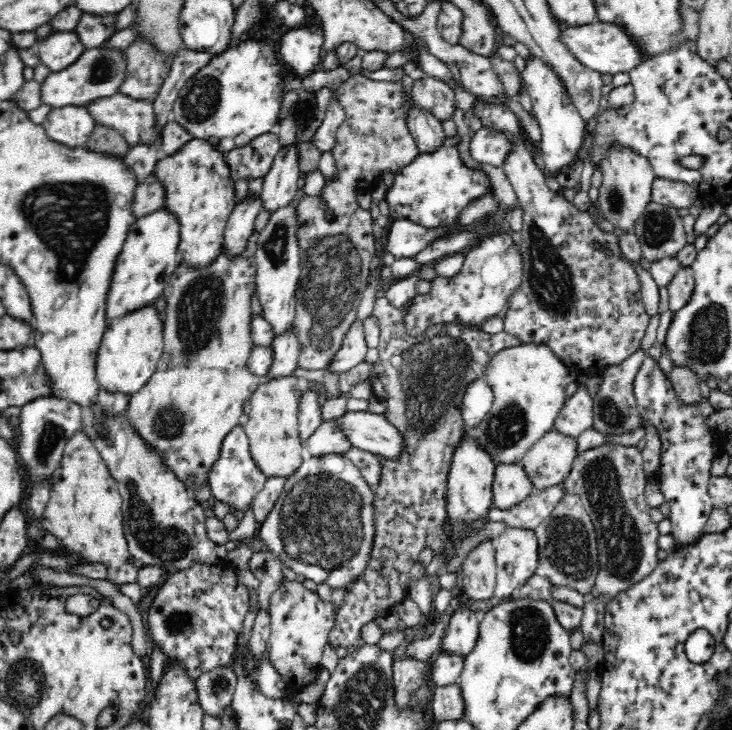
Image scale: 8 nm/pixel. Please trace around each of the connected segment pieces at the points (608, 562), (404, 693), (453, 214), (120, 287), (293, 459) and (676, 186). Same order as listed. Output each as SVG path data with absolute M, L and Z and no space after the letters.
M608 443L577 453L570 473L562 483L565 494L578 496L592 519L597 533L600 572L596 576L590 598L605 596L607 604L610 600L614 600L618 592L625 591L631 584L646 576L646 573L649 573L659 561L656 553L659 550L658 540L661 535L658 524L650 519L651 507L645 498L647 477L643 470L643 463L640 446L620 446Z
M396 658L392 665L392 680L394 685L395 707L407 710L409 696L419 685L421 670L426 662L413 658Z
M456 132L454 136L447 138L444 136L443 141L434 148L433 151L418 153L407 165L402 165L397 171L394 171L394 182L392 186L387 188L384 202L388 203L389 214L394 219L408 219L420 224L421 227L436 230L443 228L445 232L456 231L462 224L462 214L468 208L470 202L480 200L482 196L486 196L492 188L492 182L488 174L480 168L468 168L460 156L460 142L462 142L462 134Z
M162 207L137 220L126 238L117 261L117 269L112 276L112 286L106 300L108 325L114 317L149 305L162 296L164 287L170 282L170 276L180 262L179 245L180 219L174 211Z
M292 374L271 378L264 384L259 384L252 393L249 419L243 427L248 435L254 461L267 478L288 478L303 464L306 453L298 436L297 416L300 412L300 402L309 391L308 380Z
M655 178L652 184L652 200L662 206L672 208L688 208L699 197L697 190L689 184Z

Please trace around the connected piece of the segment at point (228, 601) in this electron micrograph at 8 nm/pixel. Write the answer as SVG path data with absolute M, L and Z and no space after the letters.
M218 563L194 564L192 568L186 570L171 571L153 597L147 622L152 642L167 658L165 663L172 659L182 661L182 665L188 669L188 675L194 677L194 680L205 670L229 664L231 652L234 652L237 643L237 636L242 632L242 623L251 607L249 589L238 582L232 567L222 568Z

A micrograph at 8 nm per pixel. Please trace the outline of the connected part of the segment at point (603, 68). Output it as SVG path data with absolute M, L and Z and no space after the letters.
M597 21L582 27L568 27L563 31L562 41L585 66L600 73L630 72L649 60L649 54L637 44L625 26L620 24Z

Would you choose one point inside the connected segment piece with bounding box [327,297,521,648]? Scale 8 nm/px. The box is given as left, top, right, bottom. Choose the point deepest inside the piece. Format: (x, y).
(422, 378)

